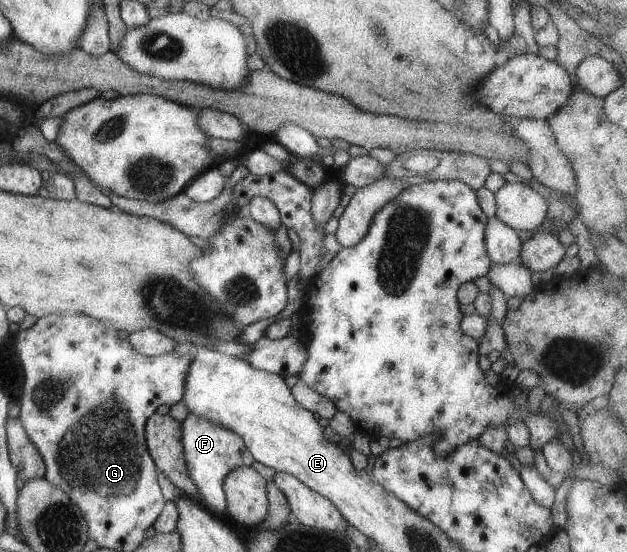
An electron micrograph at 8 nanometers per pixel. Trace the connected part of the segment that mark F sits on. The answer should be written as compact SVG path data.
M188 415L181 425L183 455L187 461L189 477L195 481L199 493L196 500L203 505L209 513L222 514L227 509L227 501L223 488L225 477L235 471L237 467L253 467L254 459L243 443L243 439L219 423L211 423L205 417Z

